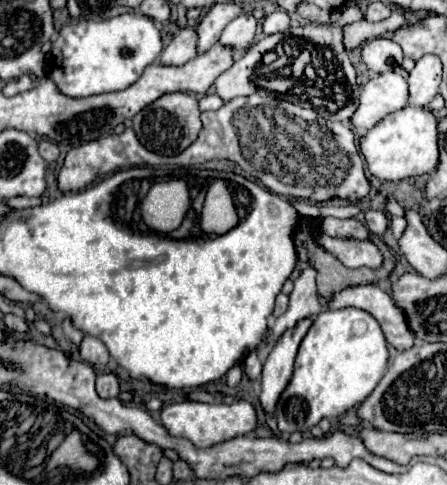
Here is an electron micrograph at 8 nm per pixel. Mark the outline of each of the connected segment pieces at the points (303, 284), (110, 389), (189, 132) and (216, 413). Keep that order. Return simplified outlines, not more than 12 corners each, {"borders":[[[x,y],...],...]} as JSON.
{"borders":[[[306,266],[294,280],[288,310],[272,326],[280,338],[302,318],[316,318],[316,268]],[[112,372],[98,374],[96,390],[102,398],[118,396],[120,382]],[[164,94],[132,122],[142,146],[176,156],[202,128],[198,100]],[[246,400],[162,408],[172,436],[198,448],[250,434],[256,410]]]}

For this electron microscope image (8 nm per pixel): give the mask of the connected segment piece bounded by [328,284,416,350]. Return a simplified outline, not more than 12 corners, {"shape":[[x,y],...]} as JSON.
{"shape":[[380,286],[338,292],[330,308],[372,314],[390,346],[416,342],[404,310]]}

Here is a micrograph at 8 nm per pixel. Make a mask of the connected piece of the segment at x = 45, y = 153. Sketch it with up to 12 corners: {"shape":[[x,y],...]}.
{"shape":[[42,140],[40,154],[46,162],[56,162],[60,150],[54,142]]}

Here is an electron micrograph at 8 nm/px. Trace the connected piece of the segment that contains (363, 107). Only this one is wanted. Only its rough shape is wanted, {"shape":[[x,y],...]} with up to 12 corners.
{"shape":[[386,72],[360,90],[355,142],[408,104],[408,82]]}

